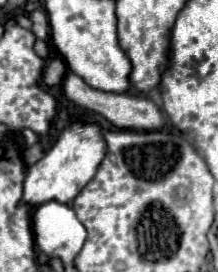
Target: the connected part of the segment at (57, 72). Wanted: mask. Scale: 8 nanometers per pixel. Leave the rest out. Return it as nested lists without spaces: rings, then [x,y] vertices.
[[[55,57],[47,69],[45,69],[45,75],[43,75],[43,83],[45,85],[57,85],[63,81],[63,77],[67,75],[67,65],[61,57]]]

